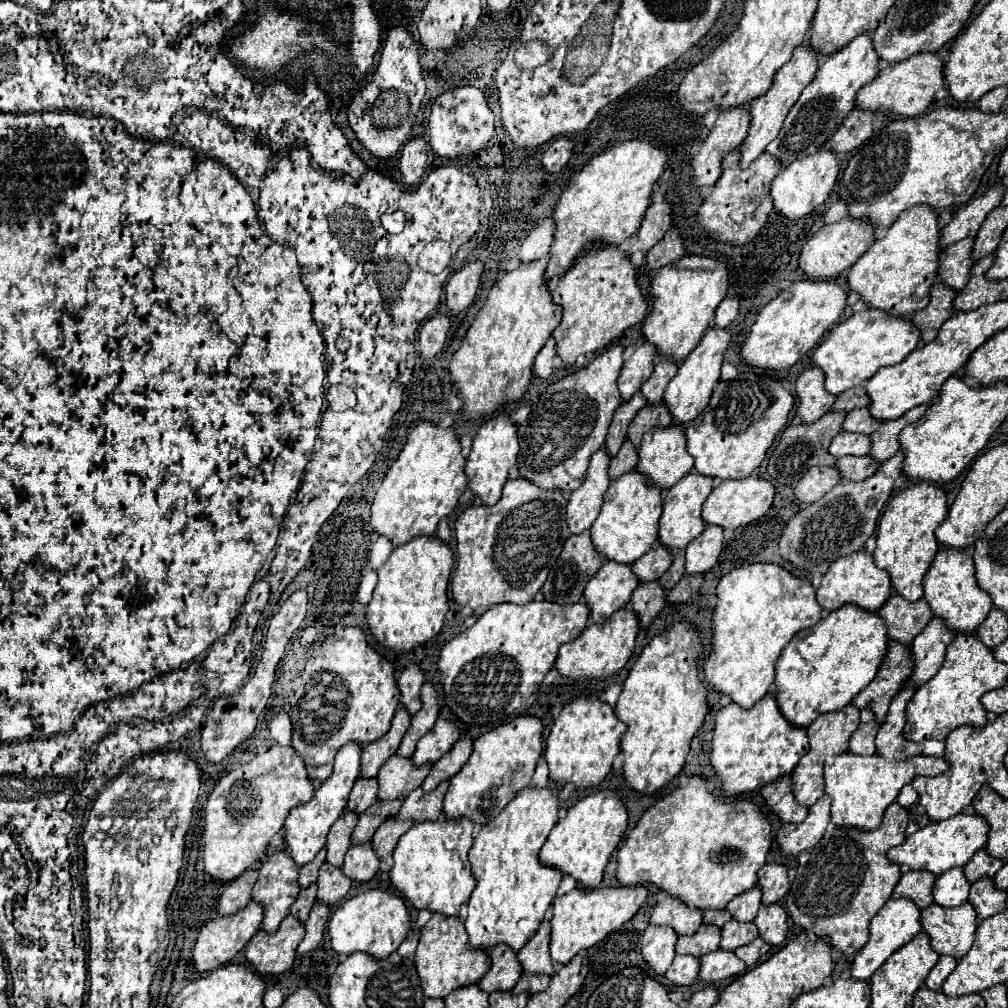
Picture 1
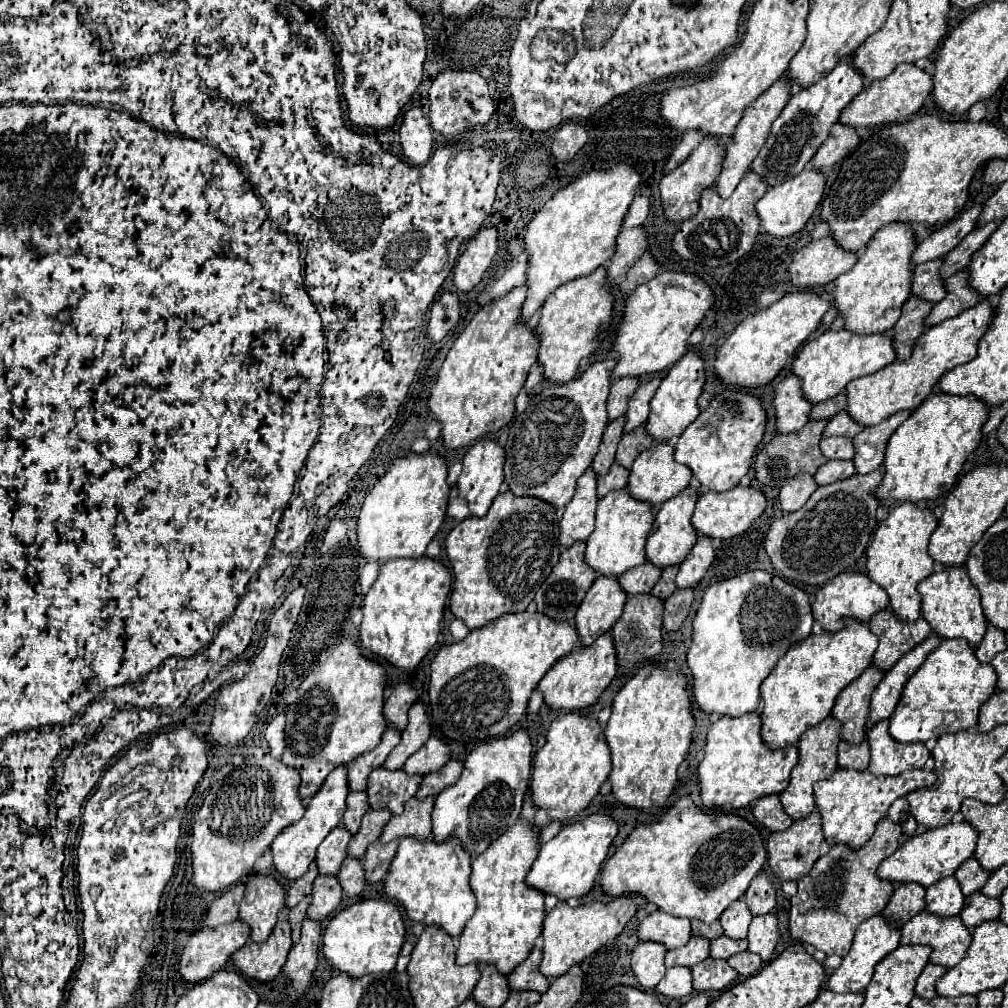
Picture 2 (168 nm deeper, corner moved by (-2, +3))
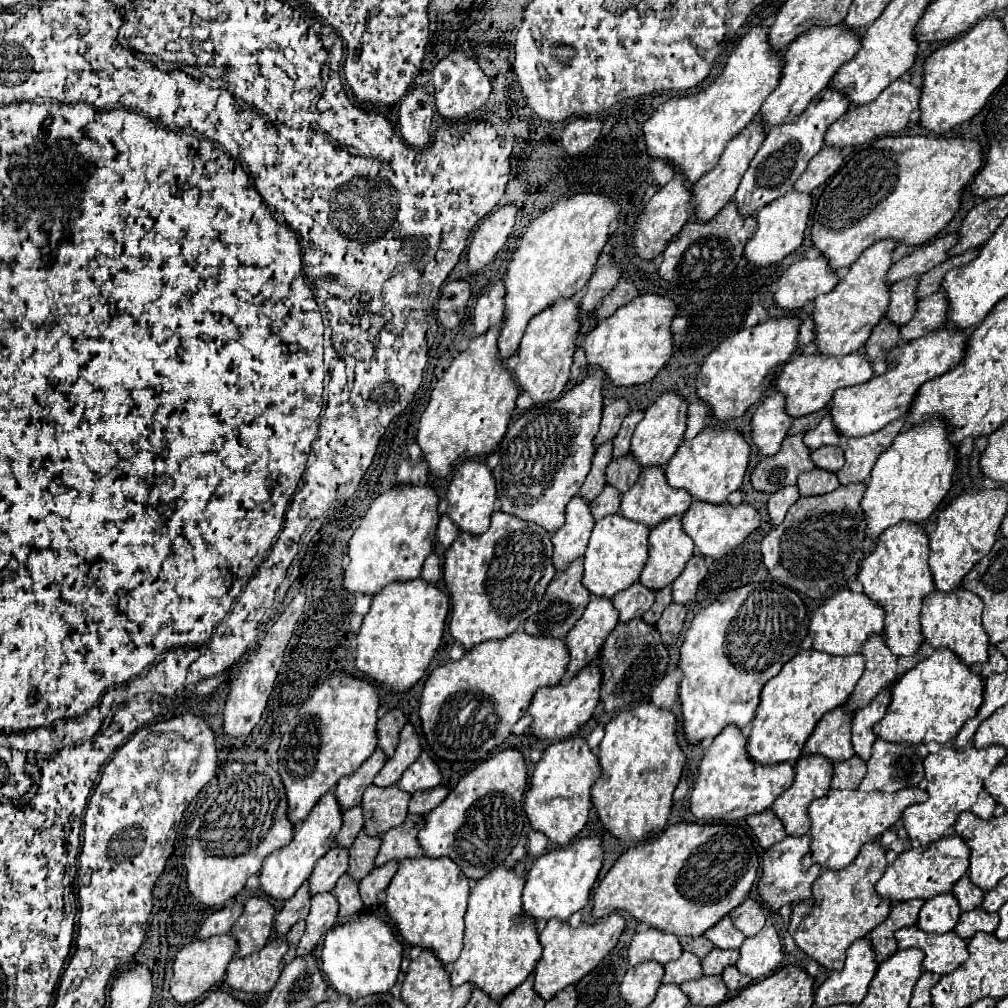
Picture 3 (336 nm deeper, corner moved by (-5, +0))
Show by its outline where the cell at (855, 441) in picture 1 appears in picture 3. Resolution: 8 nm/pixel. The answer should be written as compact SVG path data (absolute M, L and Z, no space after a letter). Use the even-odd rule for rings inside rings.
M824 446L824 448L814 450L810 456L814 464L822 470L838 472L844 466L844 450L840 446Z

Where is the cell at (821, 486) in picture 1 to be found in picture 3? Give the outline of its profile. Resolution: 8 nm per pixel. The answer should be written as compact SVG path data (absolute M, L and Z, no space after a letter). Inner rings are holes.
M788 486L788 488L782 488L778 492L774 492L768 500L768 514L772 518L772 522L778 526L782 524L788 508L800 498L800 492L796 486Z

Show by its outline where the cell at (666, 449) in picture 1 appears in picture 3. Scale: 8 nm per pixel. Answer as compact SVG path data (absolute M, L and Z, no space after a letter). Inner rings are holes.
M644 468L640 472L638 482L622 496L622 506L620 506L620 514L628 520L634 522L642 522L646 526L656 526L660 524L660 520L668 518L668 516L682 516L688 506L692 502L692 496L688 496L688 492L684 492L684 488L676 490L668 484L666 476L664 476L664 468Z

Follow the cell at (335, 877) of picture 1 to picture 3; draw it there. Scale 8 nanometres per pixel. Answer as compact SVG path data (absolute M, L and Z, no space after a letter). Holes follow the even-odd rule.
M322 892L312 896L312 908L306 918L306 932L300 938L298 954L312 952L318 940L336 924L338 920L338 900L332 892Z

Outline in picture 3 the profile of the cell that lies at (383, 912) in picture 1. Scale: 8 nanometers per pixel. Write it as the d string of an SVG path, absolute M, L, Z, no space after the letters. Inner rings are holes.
M362 912L358 918L328 930L322 944L322 970L328 974L332 986L340 994L348 994L350 1000L388 992L398 980L400 960L402 944L396 940L392 926L374 912Z

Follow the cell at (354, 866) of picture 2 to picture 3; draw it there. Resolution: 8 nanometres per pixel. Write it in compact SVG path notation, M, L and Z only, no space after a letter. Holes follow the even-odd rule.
M346 874L340 876L340 880L332 892L340 904L340 916L350 916L364 908L362 900L360 900L360 892L358 892L358 882L352 880L352 876L346 876Z

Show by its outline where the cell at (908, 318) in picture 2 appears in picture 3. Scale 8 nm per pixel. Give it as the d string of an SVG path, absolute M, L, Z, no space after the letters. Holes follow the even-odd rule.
M880 320L872 332L872 336L868 338L866 346L864 346L864 352L868 354L870 362L872 362L872 368L874 368L874 374L880 376L886 368L888 368L888 362L886 362L886 354L896 348L900 344L900 326L898 324L888 324L888 320Z

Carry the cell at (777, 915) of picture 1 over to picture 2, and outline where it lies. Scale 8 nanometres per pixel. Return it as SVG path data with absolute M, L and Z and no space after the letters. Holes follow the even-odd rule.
M773 913L753 917L747 933L749 953L757 953L763 961L769 961L775 951L777 939L779 939L779 929L777 929L777 917Z

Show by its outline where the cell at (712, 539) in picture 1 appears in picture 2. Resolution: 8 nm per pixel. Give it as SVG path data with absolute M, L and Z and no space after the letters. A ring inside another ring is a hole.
M699 537L691 553L685 557L685 561L679 565L679 573L675 579L677 589L687 589L699 583L699 579L707 573L709 565L715 559L715 551L709 537Z

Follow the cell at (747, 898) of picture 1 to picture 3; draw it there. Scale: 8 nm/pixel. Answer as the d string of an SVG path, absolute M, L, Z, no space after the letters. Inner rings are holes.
M730 914L724 916L716 926L712 926L708 932L704 932L706 938L710 938L714 942L714 946L718 948L740 948L740 944L744 942L744 934L732 924Z

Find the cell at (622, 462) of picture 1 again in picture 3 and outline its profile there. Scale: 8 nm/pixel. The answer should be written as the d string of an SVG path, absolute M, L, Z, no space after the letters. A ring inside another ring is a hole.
M610 484L604 486L604 490L600 492L600 496L596 500L592 500L592 516L594 520L600 520L604 516L610 516L610 514L616 514L620 512L620 492L616 492L616 488L612 488Z

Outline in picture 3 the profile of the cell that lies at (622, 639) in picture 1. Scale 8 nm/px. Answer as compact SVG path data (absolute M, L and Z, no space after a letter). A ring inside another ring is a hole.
M594 662L582 668L578 674L574 674L570 680L560 682L556 686L544 686L534 694L532 704L528 708L528 712L534 716L530 730L538 738L550 738L550 740L572 736L578 732L582 724L590 720L598 700L600 700L600 664Z

